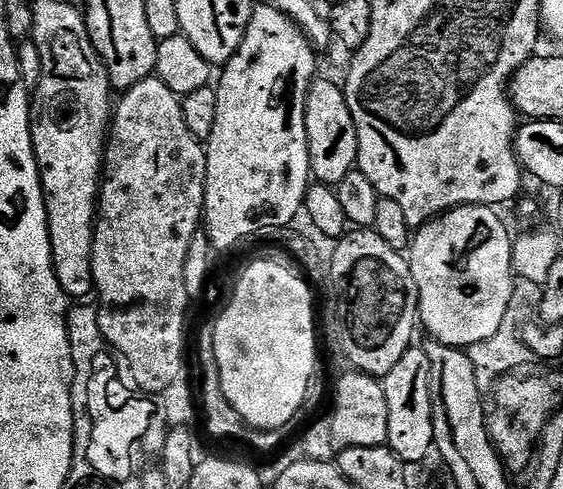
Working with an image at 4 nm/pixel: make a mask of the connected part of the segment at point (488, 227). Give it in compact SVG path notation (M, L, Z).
M456 206L454 210L449 210L439 217L431 219L430 222L426 222L424 226L418 227L414 231L409 243L409 261L413 280L419 289L419 322L422 329L424 326L431 333L430 337L436 342L444 342L447 346L466 348L481 340L489 340L489 336L493 336L493 332L497 332L497 328L501 328L501 320L505 320L505 312L509 308L509 300L513 296L516 279L515 270L512 266L513 235L511 236L510 232L507 231L506 224L495 214L498 213L490 206Z

